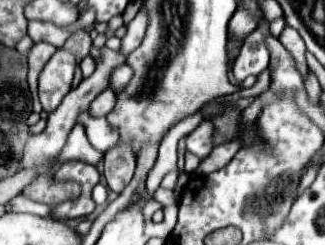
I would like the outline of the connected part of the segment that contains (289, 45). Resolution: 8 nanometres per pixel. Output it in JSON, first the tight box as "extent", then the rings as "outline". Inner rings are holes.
{"extent":[279,26,309,78],"outline":[[[285,26],[285,30],[283,30],[283,34],[279,36],[279,42],[287,48],[287,52],[291,54],[291,58],[293,58],[293,62],[295,62],[295,68],[299,70],[299,74],[305,78],[307,76],[307,72],[309,72],[309,68],[307,68],[307,60],[305,60],[305,42],[303,42],[303,38],[299,36],[299,32],[297,30],[291,30],[291,26]]]}

